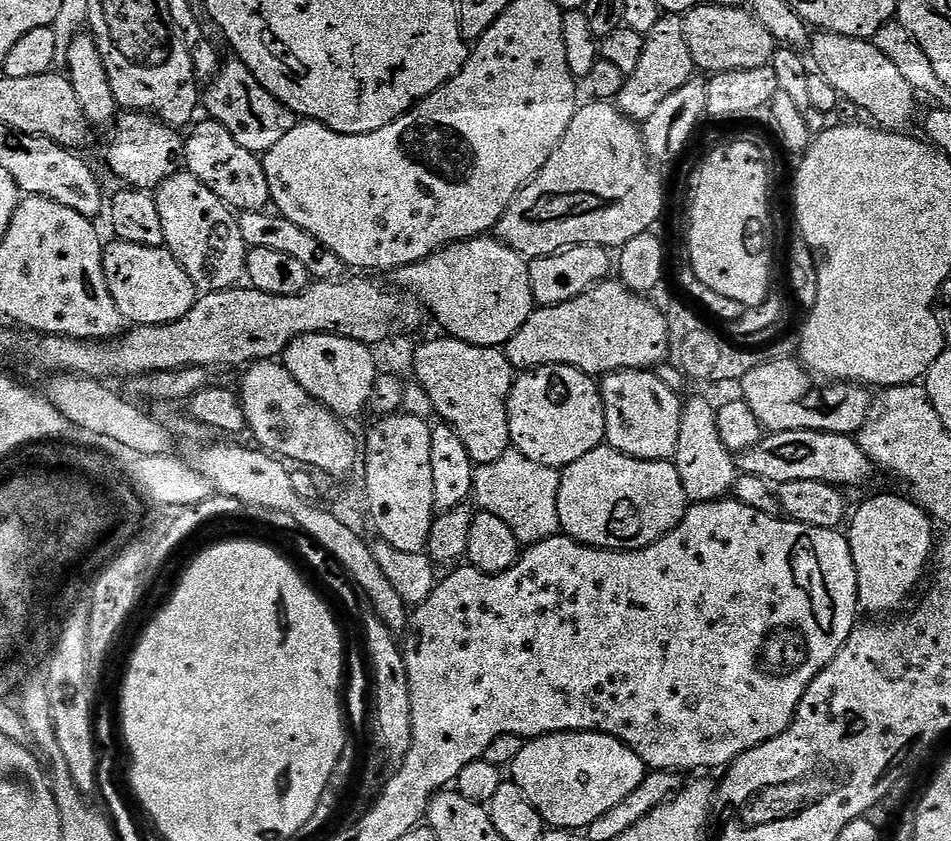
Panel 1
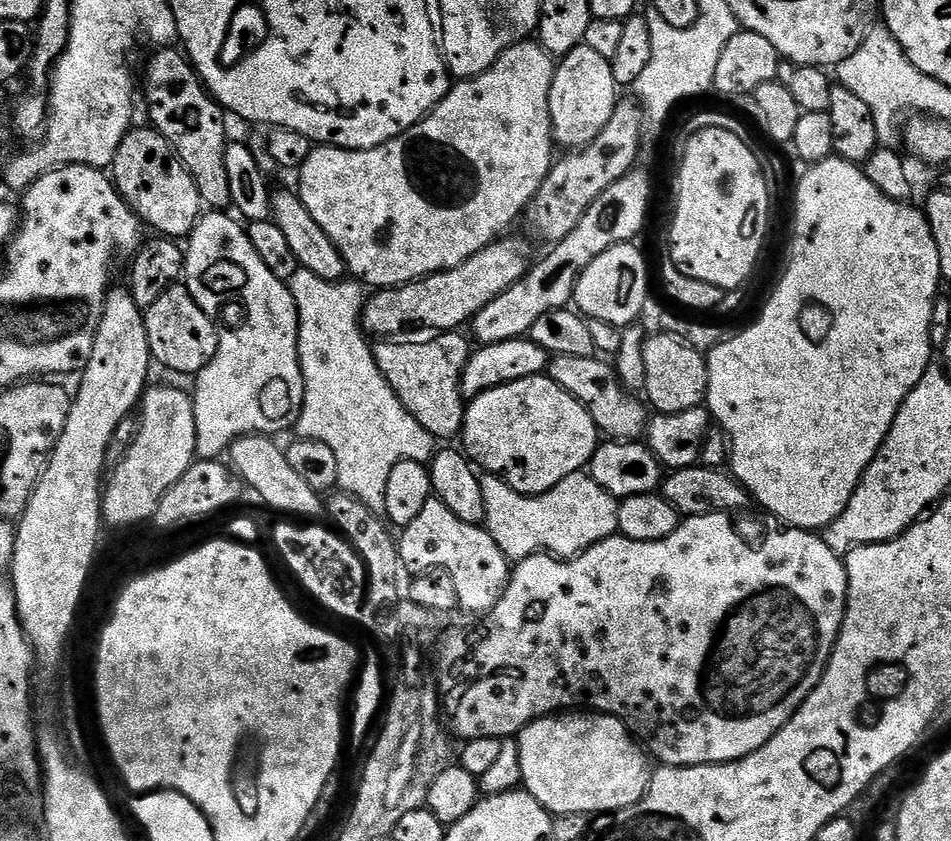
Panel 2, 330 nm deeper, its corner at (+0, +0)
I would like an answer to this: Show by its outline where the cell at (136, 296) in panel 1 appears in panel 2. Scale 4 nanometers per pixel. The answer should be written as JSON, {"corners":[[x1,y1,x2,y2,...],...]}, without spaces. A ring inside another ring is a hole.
{"corners":[[183,283,172,284,166,294,162,294,162,298,158,298,158,302,144,312,144,325,152,359,182,374,195,377,212,361,218,350,220,336,216,333,216,323,200,309,198,302,194,302]]}

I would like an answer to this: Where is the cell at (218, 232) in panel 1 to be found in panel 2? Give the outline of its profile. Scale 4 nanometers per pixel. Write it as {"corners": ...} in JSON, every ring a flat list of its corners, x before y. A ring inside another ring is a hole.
{"corners":[[136,126,126,134,110,166,110,175,128,207,147,227,149,224,156,231,153,233,161,237,187,237,202,215,194,178,190,178,186,166,176,157,175,150,166,142,166,138,162,138,151,126]]}

